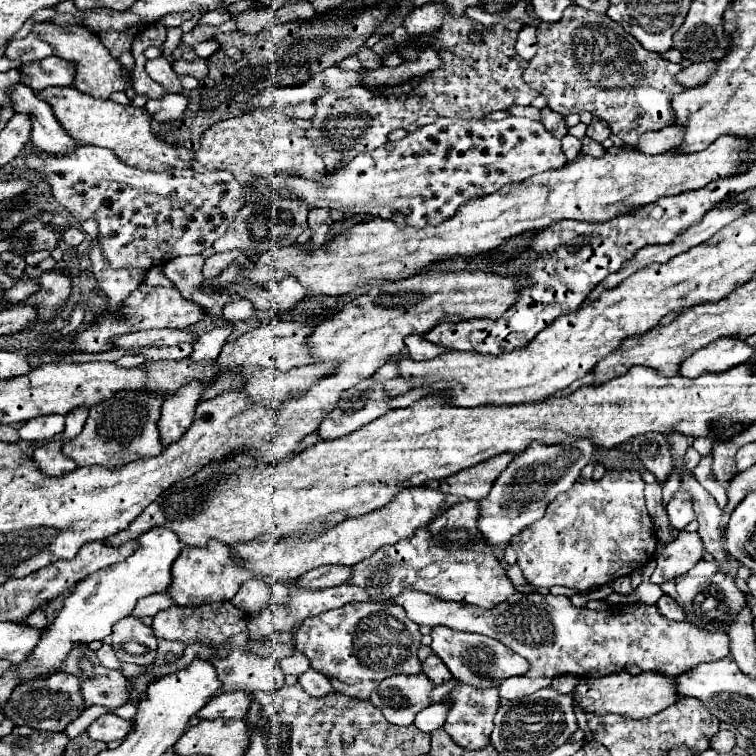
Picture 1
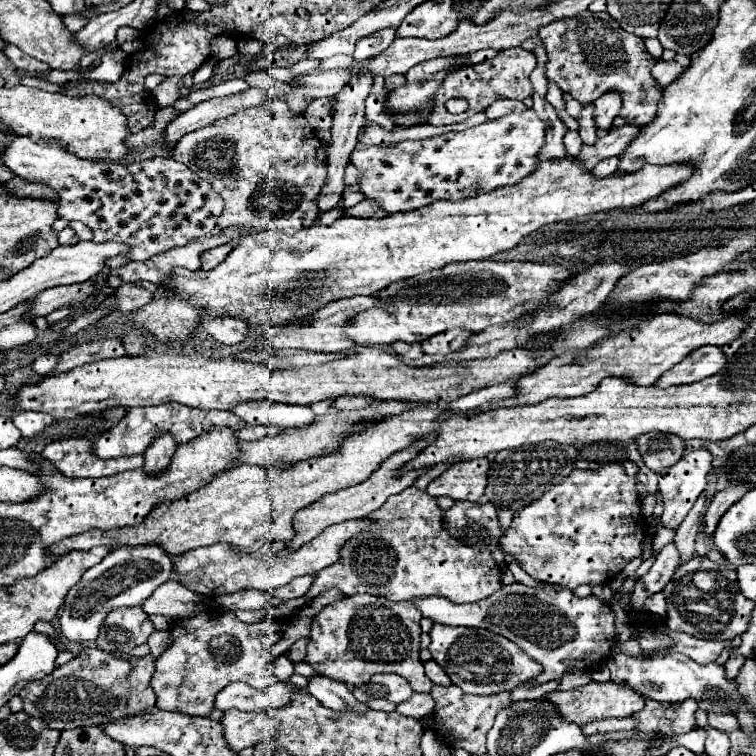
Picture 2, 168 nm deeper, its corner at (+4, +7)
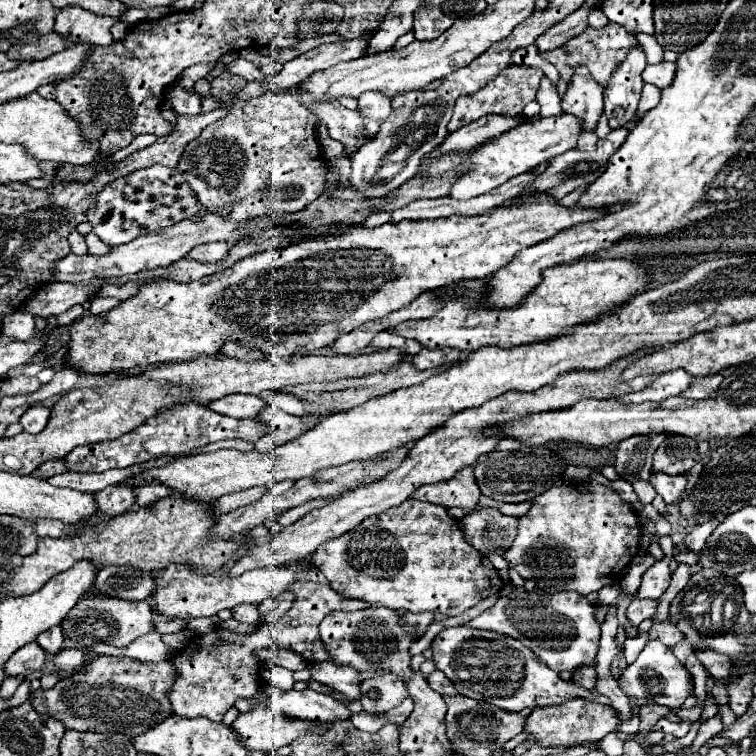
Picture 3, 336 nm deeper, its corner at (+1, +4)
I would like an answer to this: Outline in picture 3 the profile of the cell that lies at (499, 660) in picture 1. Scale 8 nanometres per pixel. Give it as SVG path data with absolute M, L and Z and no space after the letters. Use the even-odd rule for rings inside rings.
M469 627L443 629L431 643L433 661L455 685L455 689L475 701L491 703L499 709L521 711L525 707L559 705L573 697L585 697L595 703L609 705L611 701L597 691L587 691L573 681L563 681L553 669L541 663L527 647L515 645L515 639L491 631L475 631Z

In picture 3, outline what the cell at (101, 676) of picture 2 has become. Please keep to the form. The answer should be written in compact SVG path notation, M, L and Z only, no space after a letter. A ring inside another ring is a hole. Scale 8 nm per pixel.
M99 655L83 671L63 677L55 687L33 691L31 701L37 713L61 721L67 729L135 737L171 715L165 693L173 685L175 675L175 667L169 661L143 663L129 657Z

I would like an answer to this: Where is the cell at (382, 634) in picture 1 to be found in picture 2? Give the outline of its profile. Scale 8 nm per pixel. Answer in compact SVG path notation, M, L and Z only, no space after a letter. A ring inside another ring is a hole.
M354 594L346 596L338 602L328 604L322 608L322 612L312 622L312 636L308 642L308 656L306 662L320 672L322 676L328 676L332 680L344 682L348 686L358 686L370 680L374 674L392 672L406 678L406 682L412 686L414 692L430 692L432 682L424 674L424 666L418 658L420 652L420 620L422 614L412 602L392 602L382 596L370 596L370 594Z

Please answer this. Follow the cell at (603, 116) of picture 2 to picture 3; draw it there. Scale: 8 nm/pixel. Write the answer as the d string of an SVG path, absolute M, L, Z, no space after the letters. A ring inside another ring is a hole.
M633 47L625 61L619 65L619 69L609 79L609 85L605 87L603 99L605 99L605 115L609 119L609 127L625 127L637 109L643 79L641 73L647 67L645 53L641 47Z

